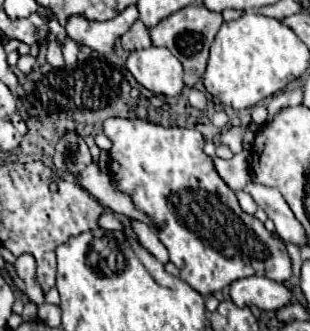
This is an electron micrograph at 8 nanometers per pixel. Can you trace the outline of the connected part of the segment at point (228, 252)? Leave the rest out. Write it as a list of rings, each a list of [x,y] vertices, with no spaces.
[[[122,117],[108,119],[102,127],[112,141],[112,179],[120,191],[132,195],[136,209],[146,211],[156,225],[164,223],[158,237],[190,287],[208,295],[252,273],[280,283],[292,277],[292,261],[284,243],[264,223],[240,209],[234,191],[218,177],[212,159],[204,155],[204,137],[196,129],[166,129]]]

